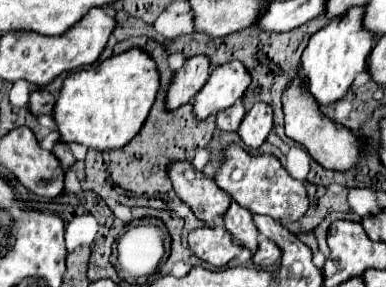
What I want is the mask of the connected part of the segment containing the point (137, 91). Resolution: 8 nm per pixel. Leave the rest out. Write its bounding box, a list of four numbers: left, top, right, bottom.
[54,49,158,151]

